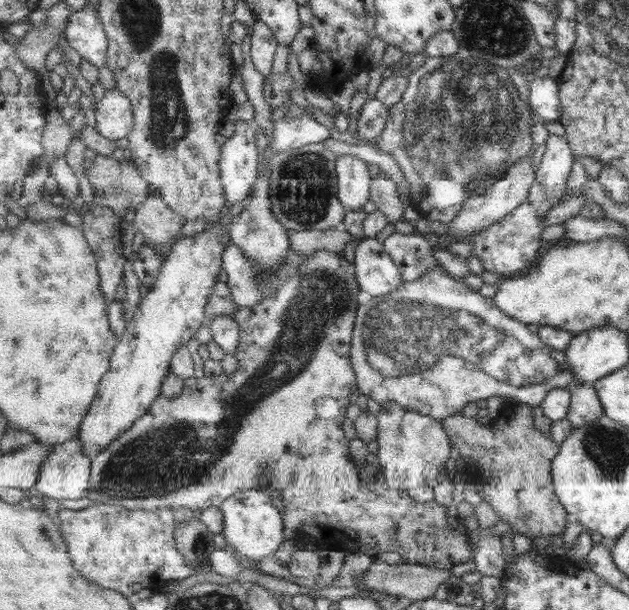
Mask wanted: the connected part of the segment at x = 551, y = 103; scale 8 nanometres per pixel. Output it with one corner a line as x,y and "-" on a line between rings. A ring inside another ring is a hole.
543,73
534,79
529,103
543,123
559,123
564,115
564,106
560,102
558,79
550,79

